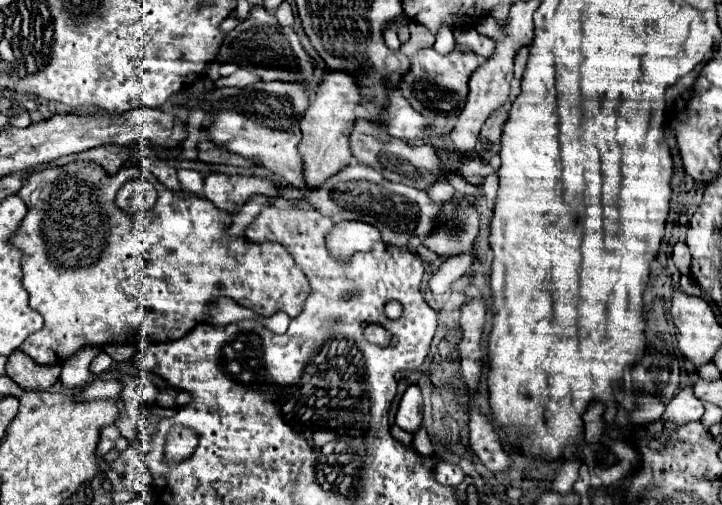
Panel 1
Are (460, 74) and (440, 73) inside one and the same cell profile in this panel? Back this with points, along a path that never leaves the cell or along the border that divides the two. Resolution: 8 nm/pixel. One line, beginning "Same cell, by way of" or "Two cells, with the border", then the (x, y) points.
Same cell, by way of (450, 78)

